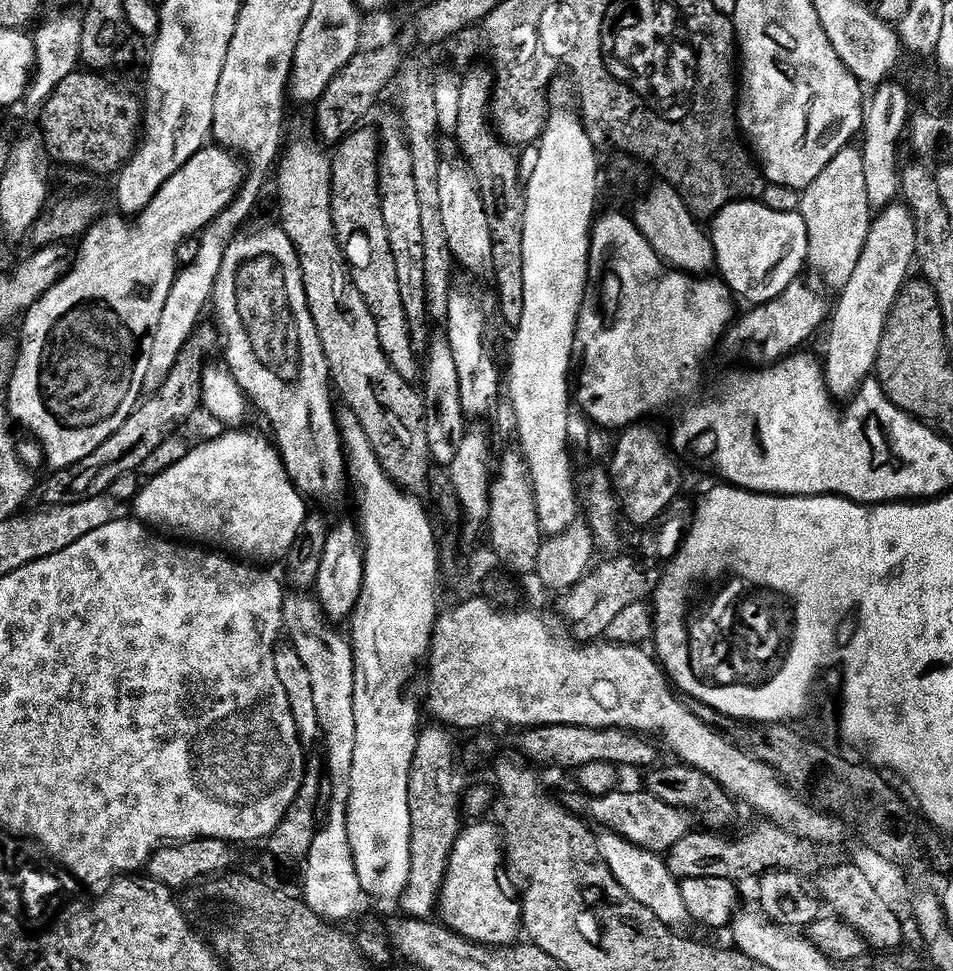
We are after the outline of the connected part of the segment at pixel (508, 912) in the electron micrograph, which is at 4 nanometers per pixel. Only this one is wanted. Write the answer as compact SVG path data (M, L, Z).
M486 822L467 825L454 842L441 884L438 916L445 927L464 940L480 945L513 945L522 932L520 901L506 871L502 833L495 823L482 823Z

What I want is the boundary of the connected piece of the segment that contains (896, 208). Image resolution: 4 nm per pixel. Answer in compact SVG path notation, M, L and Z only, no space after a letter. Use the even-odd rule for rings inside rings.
M903 202L892 203L873 219L862 258L858 258L858 266L854 266L850 282L839 289L840 301L834 304L830 316L828 353L822 356L822 367L828 392L837 401L844 402L855 396L864 381L873 375L878 346L882 346L882 334L888 325L892 307L909 279L908 271L911 268L913 271L915 259L916 231L912 211Z

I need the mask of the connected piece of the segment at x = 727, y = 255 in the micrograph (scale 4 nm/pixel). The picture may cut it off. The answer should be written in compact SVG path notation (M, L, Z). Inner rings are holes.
M744 198L711 217L710 224L716 268L723 283L739 299L741 296L752 300L748 302L753 305L765 304L801 279L800 271L805 271L808 262L808 235L799 212L778 214L778 210L770 210L763 202Z

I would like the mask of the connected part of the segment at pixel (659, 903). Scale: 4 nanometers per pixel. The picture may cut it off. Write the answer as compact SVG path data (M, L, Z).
M607 830L597 835L596 845L610 874L614 874L618 883L638 902L642 902L642 906L654 910L654 914L658 914L662 923L676 926L680 919L688 916L686 906L682 902L680 881L670 874L667 863L657 853L640 849L618 833Z

